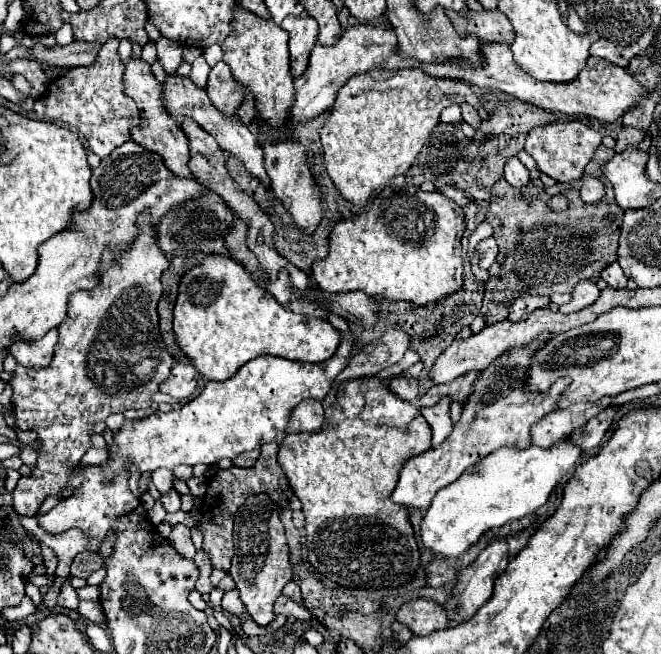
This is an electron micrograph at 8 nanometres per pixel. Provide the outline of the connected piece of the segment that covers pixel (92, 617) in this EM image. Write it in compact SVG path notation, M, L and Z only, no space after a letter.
M81 601L79 603L79 613L89 619L91 623L103 623L105 621L105 615L103 615L103 609L99 605L99 601Z

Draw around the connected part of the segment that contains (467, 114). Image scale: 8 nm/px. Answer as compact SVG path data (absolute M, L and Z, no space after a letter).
M461 103L461 111L463 111L463 121L465 121L467 125L471 125L473 129L477 129L479 123L481 123L479 113L477 113L471 105L467 105L467 103Z

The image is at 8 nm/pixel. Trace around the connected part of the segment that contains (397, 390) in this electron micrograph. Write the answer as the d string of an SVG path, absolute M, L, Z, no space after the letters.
M395 377L389 381L389 389L403 401L415 401L417 399L417 379Z

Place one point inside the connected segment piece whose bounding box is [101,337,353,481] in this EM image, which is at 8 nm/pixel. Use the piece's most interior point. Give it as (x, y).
(252, 408)

